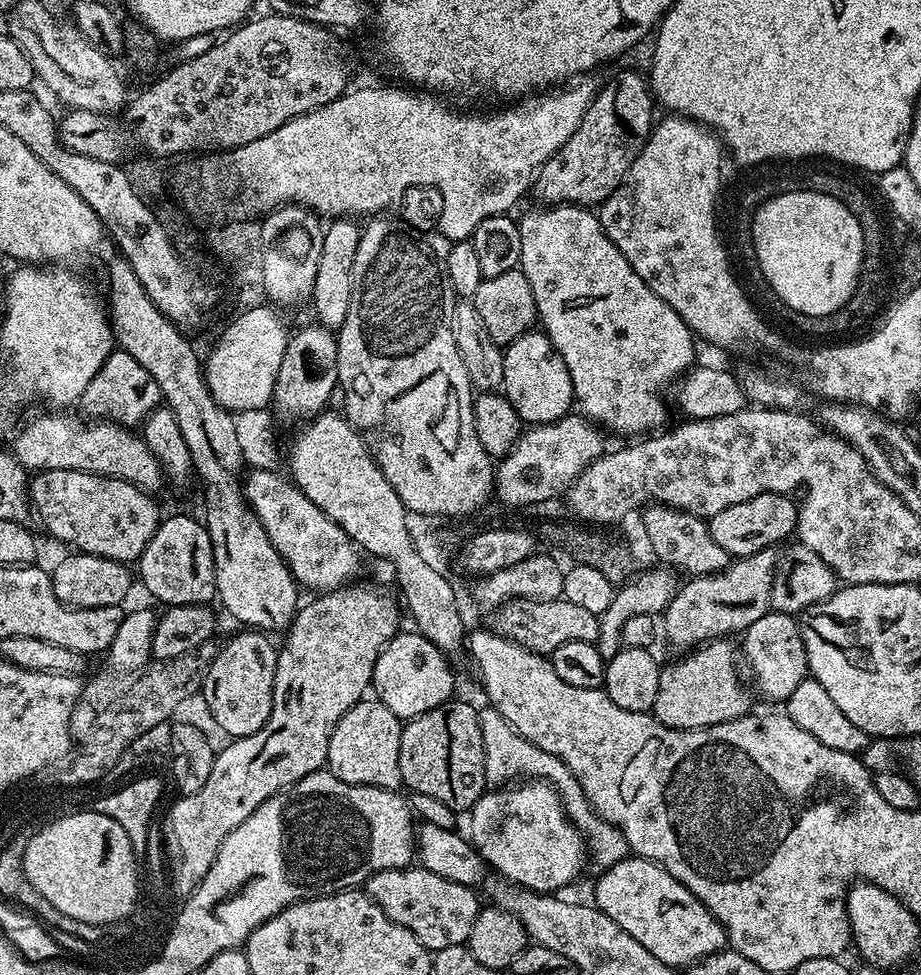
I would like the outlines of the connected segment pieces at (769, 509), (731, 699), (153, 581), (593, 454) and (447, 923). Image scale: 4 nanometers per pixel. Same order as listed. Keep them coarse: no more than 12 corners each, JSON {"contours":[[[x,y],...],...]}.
{"contours":[[[758,494],[707,517],[729,557],[753,556],[796,531],[797,501]],[[728,638],[665,663],[651,715],[709,728],[753,711]],[[165,517],[137,563],[167,607],[216,596],[207,527]],[[579,414],[529,427],[495,465],[512,508],[567,493],[604,455]],[[422,866],[382,870],[368,897],[433,953],[467,945],[476,888]]]}

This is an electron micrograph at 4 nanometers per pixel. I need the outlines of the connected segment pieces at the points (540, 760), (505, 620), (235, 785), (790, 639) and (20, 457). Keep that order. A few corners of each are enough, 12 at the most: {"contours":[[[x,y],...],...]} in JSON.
{"contours":[[[496,708],[479,709],[484,778],[543,780],[590,849],[591,867],[629,856],[566,762],[522,738]],[[507,600],[491,631],[532,652],[596,643],[600,617],[574,602]],[[353,582],[279,645],[270,718],[162,825],[187,898],[230,830],[325,767],[402,608]],[[769,611],[742,634],[755,691],[786,702],[809,679],[795,615]],[[64,410],[10,445],[23,468],[82,470],[149,494],[160,463],[143,435]]]}

